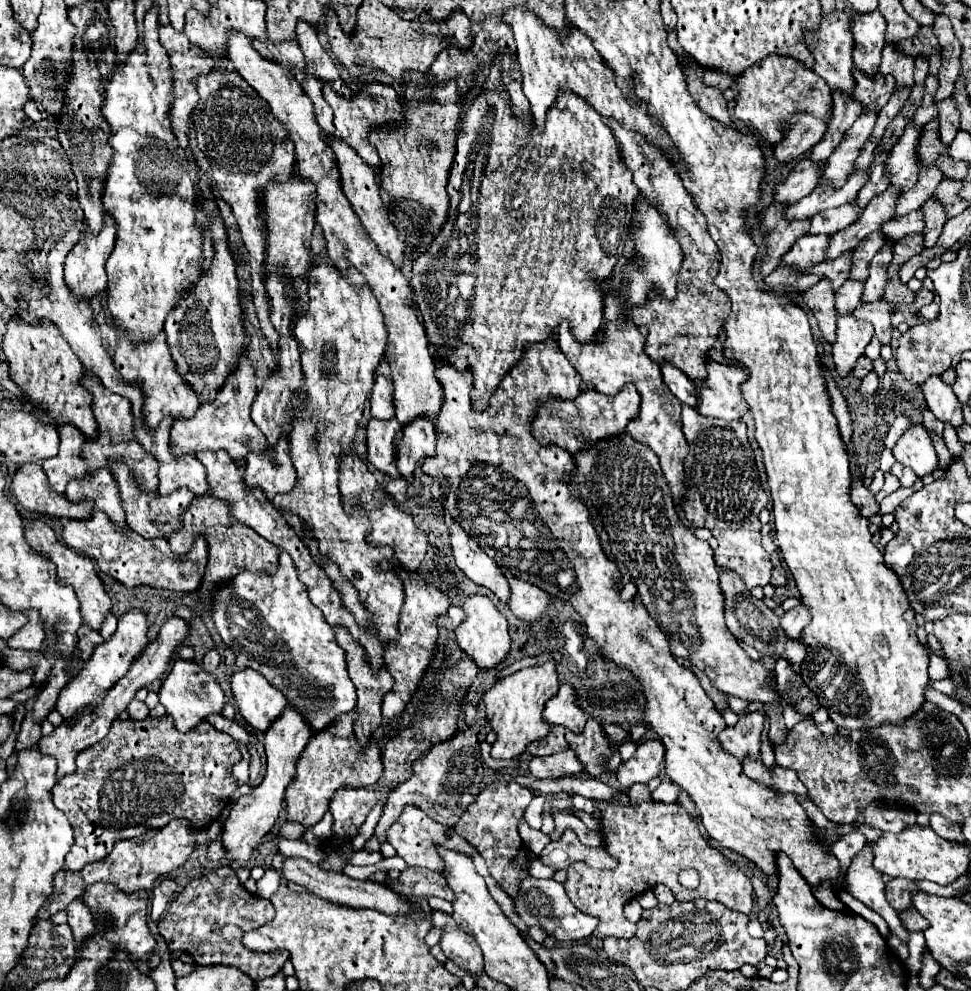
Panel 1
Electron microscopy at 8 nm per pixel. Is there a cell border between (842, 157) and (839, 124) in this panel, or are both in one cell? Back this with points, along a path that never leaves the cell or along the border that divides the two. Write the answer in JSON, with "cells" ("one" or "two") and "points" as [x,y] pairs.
{"cells":"two","points":[[826,161],[831,156],[832,151],[835,151],[835,148],[842,142],[847,130],[851,128],[865,108]]}

